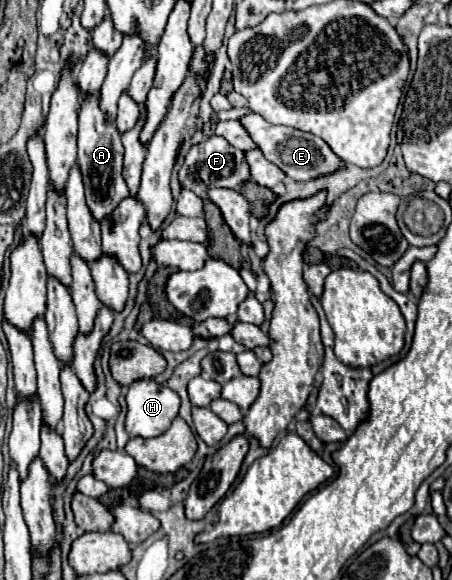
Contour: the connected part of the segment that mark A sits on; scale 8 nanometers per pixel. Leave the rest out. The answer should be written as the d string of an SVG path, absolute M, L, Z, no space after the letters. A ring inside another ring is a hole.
M100 95L88 97L88 101L82 101L80 105L80 129L78 129L78 165L84 177L84 189L86 189L86 203L92 211L92 215L102 221L106 215L112 213L112 209L128 197L128 187L124 185L122 177L122 159L124 159L124 147L122 147L122 133L116 129L114 121L108 121L104 113L100 113Z

